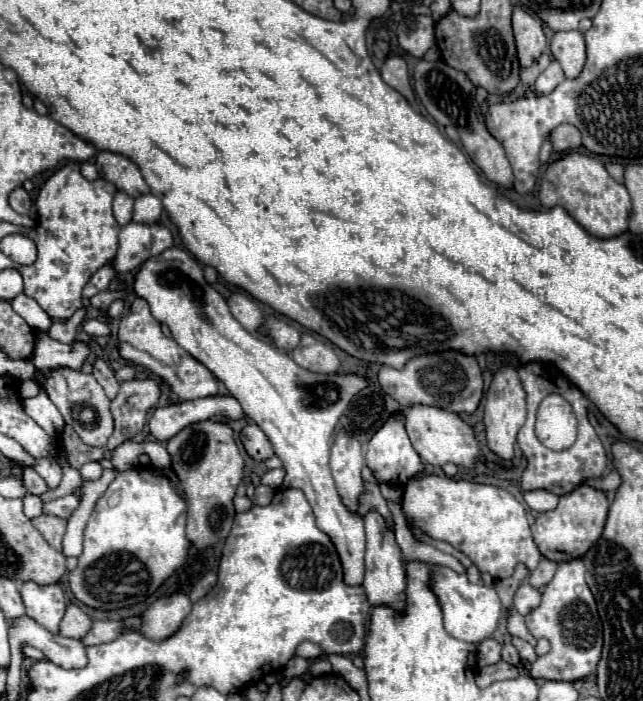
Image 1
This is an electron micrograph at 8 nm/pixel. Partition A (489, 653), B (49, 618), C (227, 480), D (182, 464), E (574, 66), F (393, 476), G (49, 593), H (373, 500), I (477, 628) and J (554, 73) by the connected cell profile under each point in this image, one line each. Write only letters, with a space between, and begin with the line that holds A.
A
B G
C D
E
F
H
I
J

